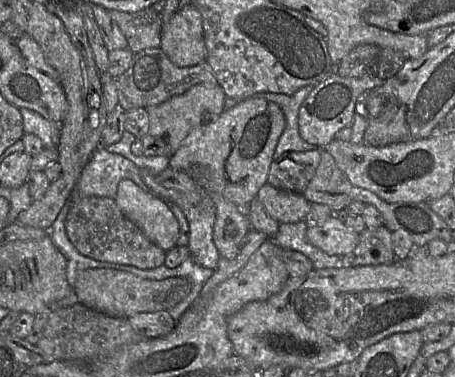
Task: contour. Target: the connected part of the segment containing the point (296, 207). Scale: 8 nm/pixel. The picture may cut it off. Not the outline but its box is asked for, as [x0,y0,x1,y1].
[256,183,310,223]

